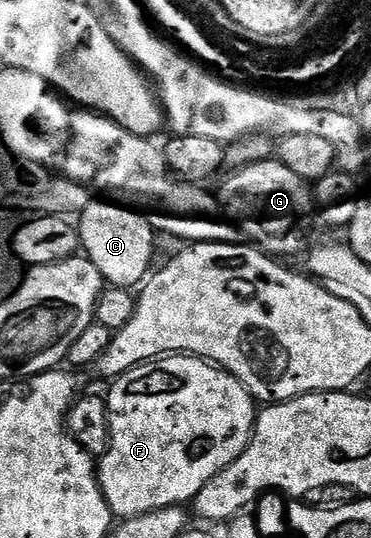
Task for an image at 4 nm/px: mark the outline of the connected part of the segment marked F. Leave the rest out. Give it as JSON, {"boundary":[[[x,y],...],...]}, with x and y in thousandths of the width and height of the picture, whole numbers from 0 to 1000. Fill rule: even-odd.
{"boundary":[[[464,656],[447,664],[412,667],[404,675],[377,675],[372,682],[348,686],[337,695],[323,697],[296,714],[296,719],[299,729],[286,729],[283,740],[299,792],[299,833],[283,842],[278,853],[264,855],[261,881],[267,905],[278,913],[302,959],[318,961],[323,967],[412,954],[423,946],[512,937],[526,920],[542,916],[542,909],[553,909],[553,901],[563,894],[574,894],[574,887],[585,887],[620,861],[639,857],[639,849],[650,849],[650,842],[671,827],[677,807],[687,803],[693,749],[658,712],[639,701],[628,701],[615,690],[601,688],[598,682],[555,667],[528,667],[512,656]]]}

